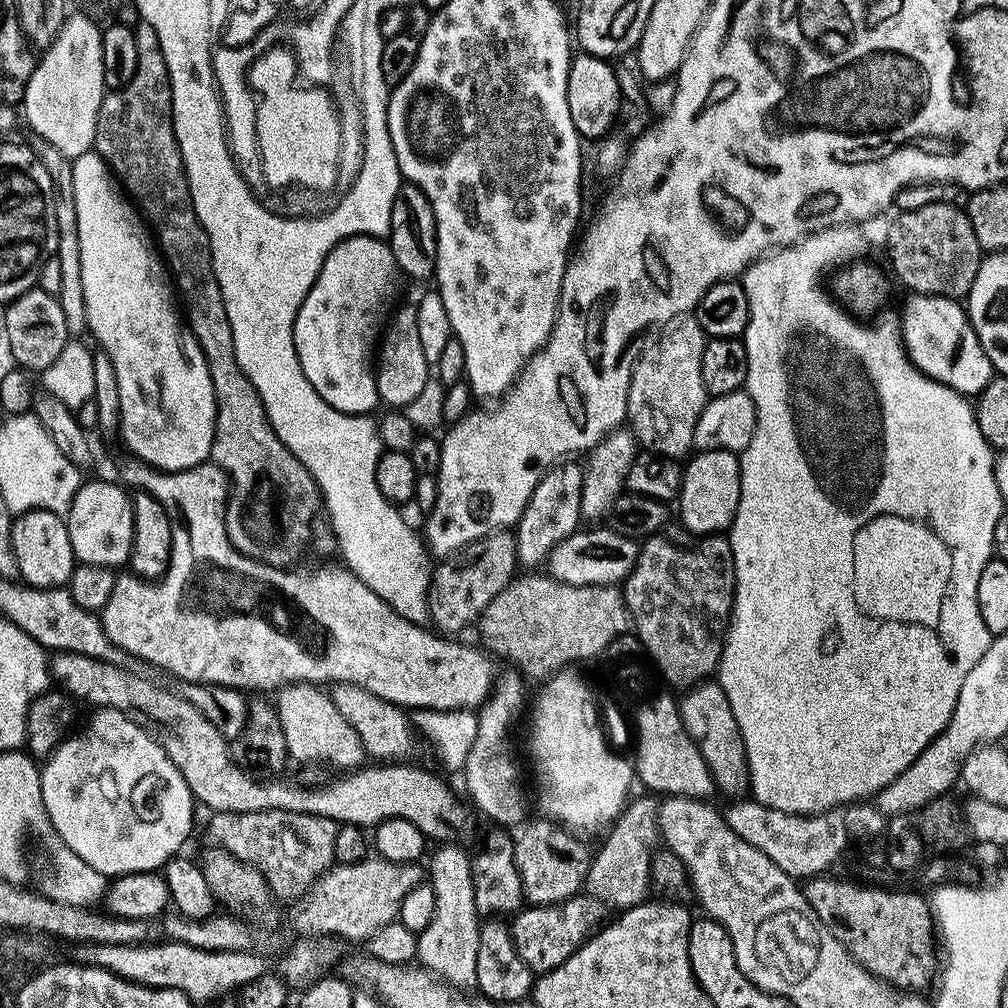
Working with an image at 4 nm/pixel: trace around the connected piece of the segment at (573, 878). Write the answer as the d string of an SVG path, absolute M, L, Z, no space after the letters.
M539 818L519 829L520 837L514 840L514 862L522 878L524 899L529 905L560 904L577 895L585 887L588 867L592 865L593 853L583 844L579 835L559 825L555 820Z

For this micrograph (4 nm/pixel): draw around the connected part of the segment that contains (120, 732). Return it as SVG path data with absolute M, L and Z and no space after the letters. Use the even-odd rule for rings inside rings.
M101 708L91 713L92 721L81 730L80 733L69 735L63 742L52 751L51 756L43 761L39 769L41 778L41 798L44 801L45 809L48 811L48 818L52 823L54 832L60 836L60 840L77 856L88 863L94 870L100 872L107 878L117 876L129 876L131 872L156 872L163 869L164 865L181 851L180 848L188 840L192 832L192 804L194 797L186 786L186 778L170 762L170 758L162 750L157 740L153 740L145 729L135 724L130 718L126 718L120 712L112 708Z

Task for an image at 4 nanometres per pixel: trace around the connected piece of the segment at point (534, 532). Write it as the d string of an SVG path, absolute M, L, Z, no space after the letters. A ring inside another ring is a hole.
M568 458L548 469L534 486L534 494L526 502L524 512L514 528L516 538L516 558L525 569L532 570L535 564L543 565L548 556L570 534L578 531L582 524L580 507L582 506L582 482L585 465L575 464Z

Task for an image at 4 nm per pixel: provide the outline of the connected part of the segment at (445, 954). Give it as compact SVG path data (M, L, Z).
M448 842L426 864L426 876L434 890L434 918L430 926L416 937L416 955L419 967L427 968L434 976L451 984L457 990L476 987L478 963L478 934L482 917L474 906L474 882L472 881L472 856Z

